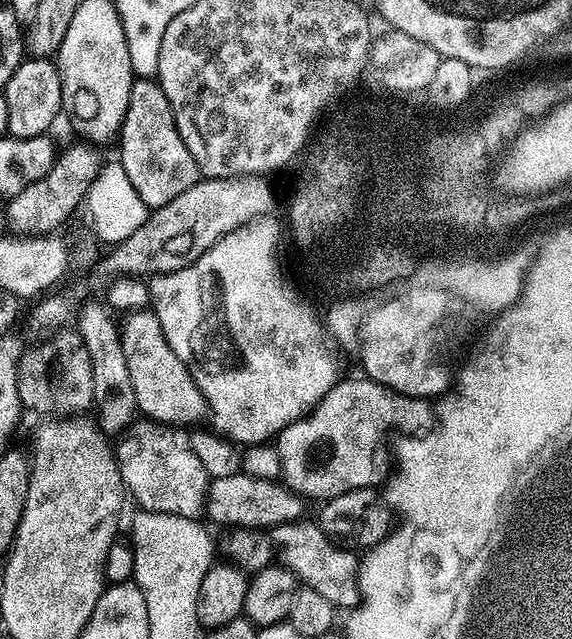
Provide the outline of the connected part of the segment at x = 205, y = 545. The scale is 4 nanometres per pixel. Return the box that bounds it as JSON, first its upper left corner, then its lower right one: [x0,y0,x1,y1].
[131,510,217,619]

